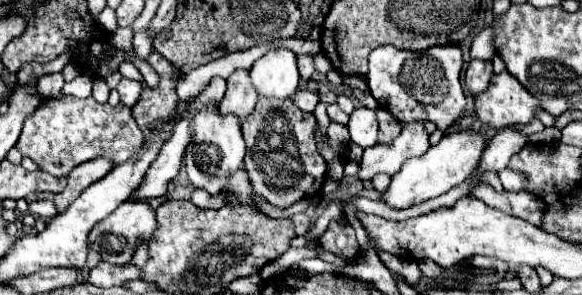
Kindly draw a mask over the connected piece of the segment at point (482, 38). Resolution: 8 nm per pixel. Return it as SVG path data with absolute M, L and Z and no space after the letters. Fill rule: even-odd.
M486 27L472 43L470 49L470 57L478 57L478 59L492 59L494 57L494 47L492 47L492 27Z

